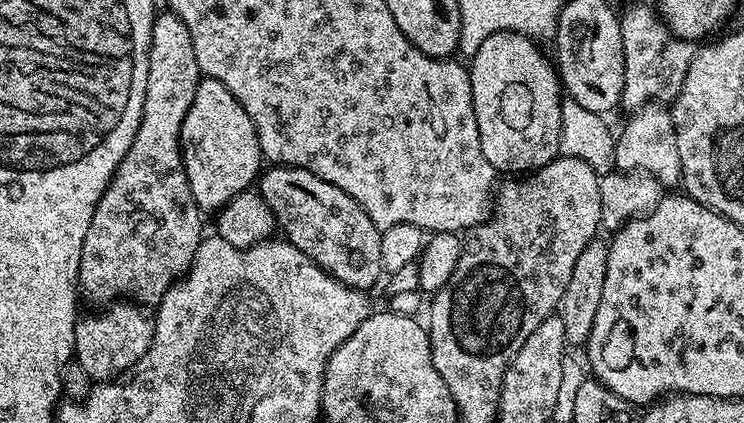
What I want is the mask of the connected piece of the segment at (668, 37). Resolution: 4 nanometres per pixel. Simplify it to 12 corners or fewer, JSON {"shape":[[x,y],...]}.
{"shape":[[653,5],[620,16],[623,103],[675,102],[694,57]]}

